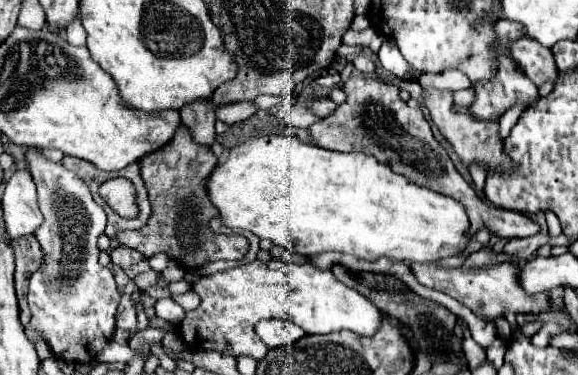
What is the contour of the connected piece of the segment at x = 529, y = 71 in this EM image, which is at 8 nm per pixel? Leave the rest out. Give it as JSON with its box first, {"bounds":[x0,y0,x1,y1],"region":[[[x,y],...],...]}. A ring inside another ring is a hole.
{"bounds":[510,39,556,83],"region":[[[518,39],[510,45],[514,61],[520,65],[520,69],[536,83],[544,83],[548,79],[556,77],[556,63],[552,57],[552,51],[538,45],[538,41],[532,39]]]}

